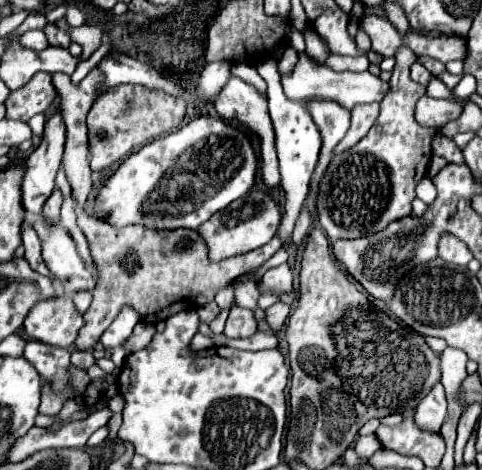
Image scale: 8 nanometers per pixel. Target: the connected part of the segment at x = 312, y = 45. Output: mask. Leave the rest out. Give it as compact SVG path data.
M306 27L304 29L304 35L306 35L306 51L308 51L308 55L310 57L316 57L320 63L324 63L324 59L326 59L326 47L318 39L316 31L312 31L310 27Z

